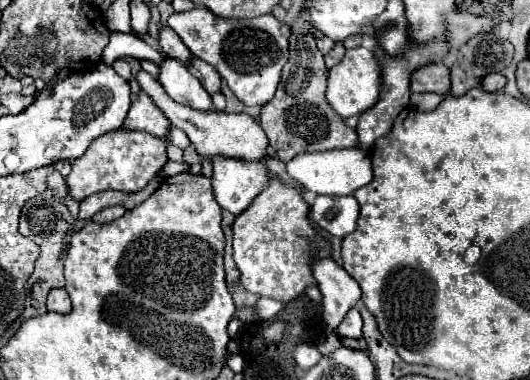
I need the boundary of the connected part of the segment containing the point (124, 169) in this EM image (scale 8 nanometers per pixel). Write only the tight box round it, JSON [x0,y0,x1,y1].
[66,128,168,202]

